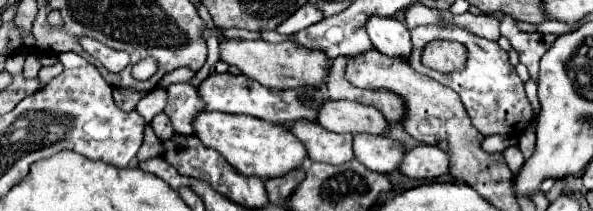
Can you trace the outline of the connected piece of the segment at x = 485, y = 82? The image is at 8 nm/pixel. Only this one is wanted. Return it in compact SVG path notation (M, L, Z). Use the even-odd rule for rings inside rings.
M427 24L427 26L417 26L415 30L411 30L411 40L413 40L413 56L409 60L411 68L419 74L425 74L433 80L437 80L439 84L455 90L465 106L467 116L471 118L471 124L483 134L505 134L505 136L519 136L531 122L533 122L533 108L527 100L523 82L519 80L515 68L509 62L509 56L505 50L499 48L497 42L485 40L481 36L475 36L471 32L467 32L465 28L459 28L455 24ZM431 40L455 40L461 42L467 48L467 66L461 72L437 72L431 70L427 66L423 66L421 62L421 52L425 48L427 42Z

